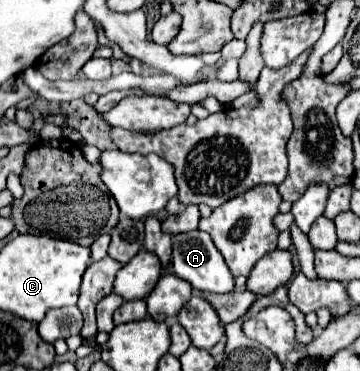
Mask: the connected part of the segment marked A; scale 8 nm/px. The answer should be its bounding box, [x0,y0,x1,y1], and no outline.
[171,230,233,292]

